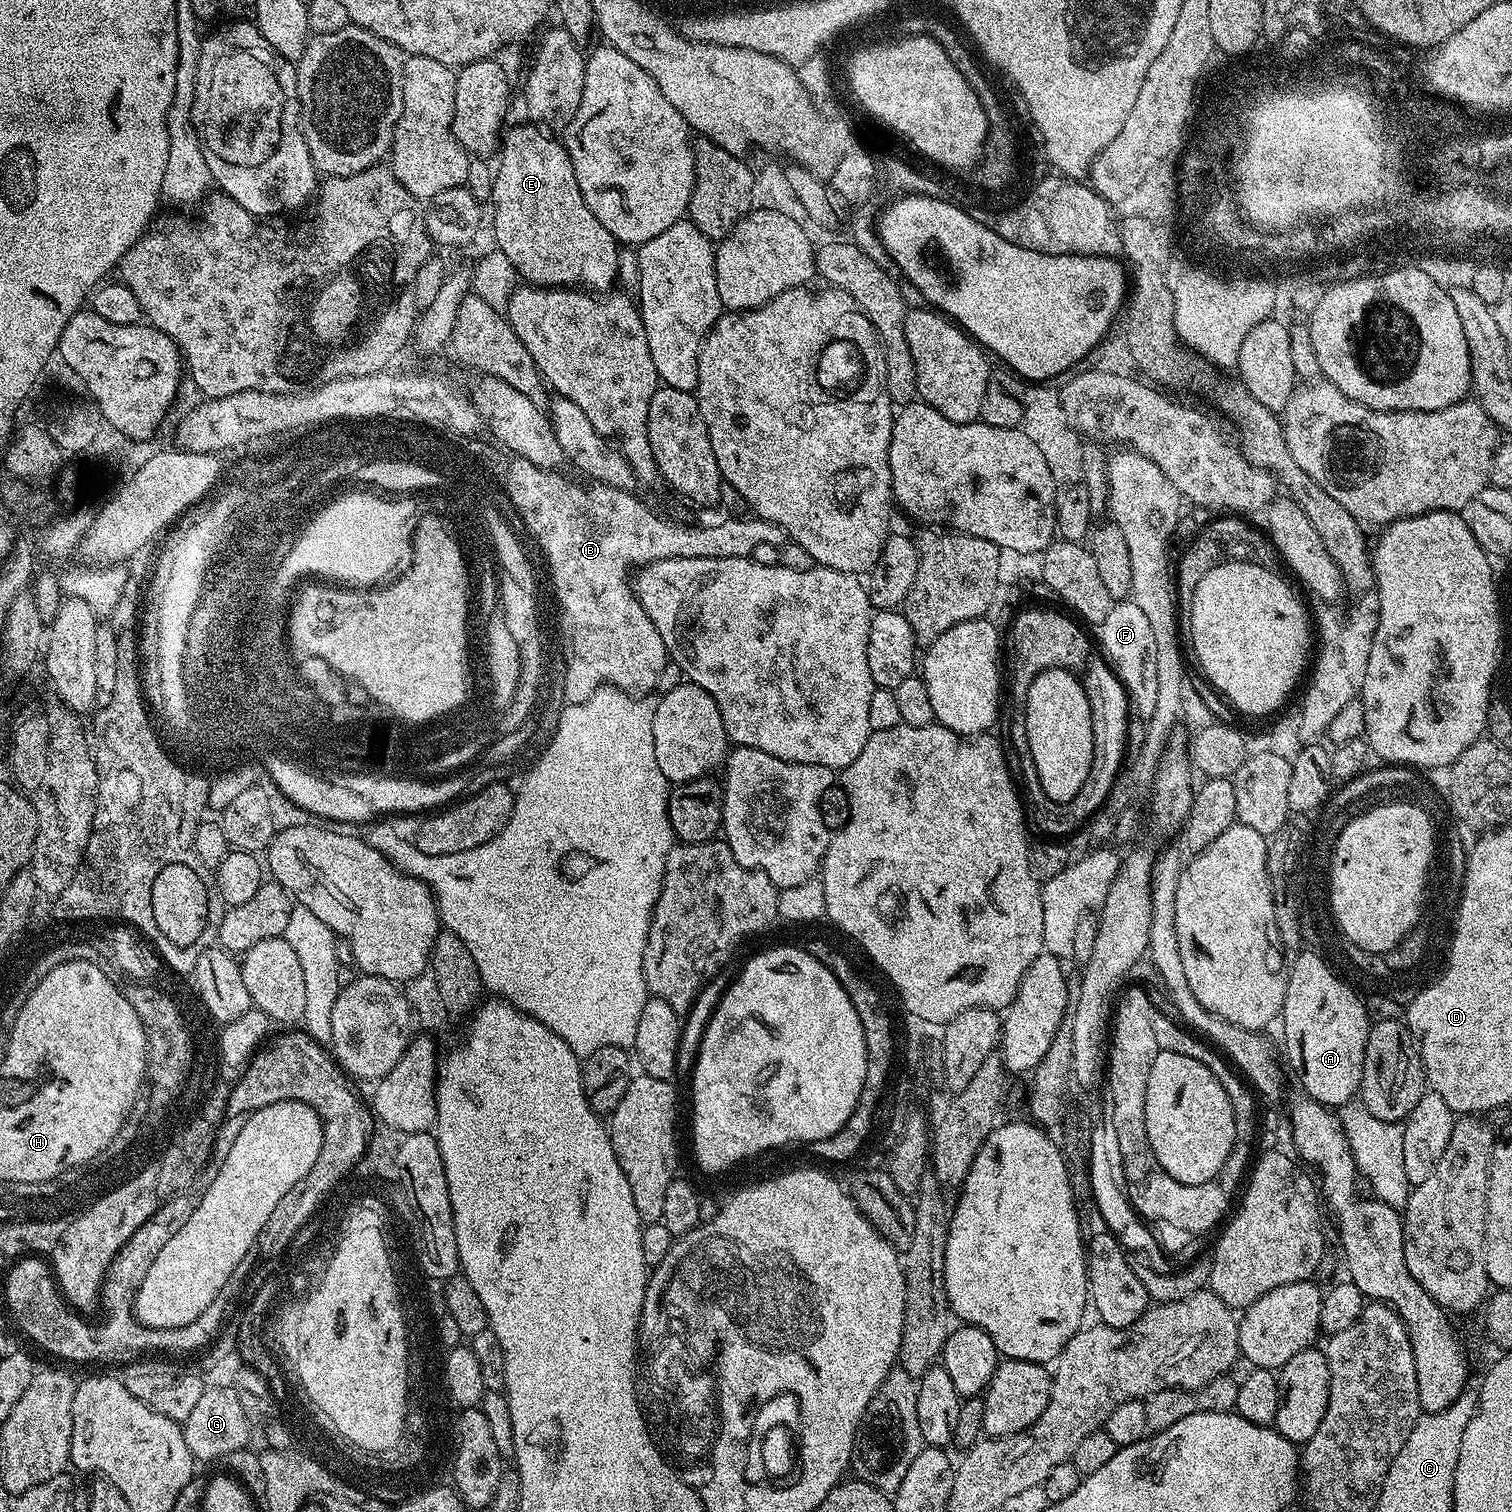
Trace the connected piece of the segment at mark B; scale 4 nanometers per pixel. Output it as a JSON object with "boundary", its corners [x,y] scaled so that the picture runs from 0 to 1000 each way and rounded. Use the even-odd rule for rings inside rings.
{"boundary":[[[343,303],[337,304],[336,315],[334,321],[336,323],[336,327],[340,335],[342,336],[343,340],[345,343],[345,345],[349,349],[350,352],[354,354],[355,358],[354,362],[360,367],[360,370],[362,372],[362,378],[365,380],[364,384],[364,391],[366,392],[370,389],[370,397],[373,397],[373,415],[375,415],[375,431],[376,431],[376,460],[378,460],[376,466],[384,466],[388,464],[388,462],[390,462],[390,459],[393,459],[396,455],[404,454],[405,455],[411,455],[412,458],[417,458],[419,459],[429,459],[431,454],[437,450],[437,446],[439,444],[439,441],[442,441],[443,435],[440,430],[440,425],[438,425],[438,419],[435,419],[435,417],[433,417],[433,411],[430,411],[430,409],[427,406],[427,403],[425,403],[425,398],[421,394],[419,384],[417,383],[417,379],[419,377],[423,377],[427,373],[431,373],[432,370],[440,370],[444,368],[452,368],[453,366],[456,368],[468,367],[470,369],[491,369],[491,368],[497,368],[497,364],[501,361],[507,358],[509,358],[509,361],[516,361],[520,357],[519,351],[514,347],[511,347],[508,344],[502,343],[497,343],[497,344],[492,344],[493,343],[479,343],[477,347],[463,347],[461,349],[454,349],[451,347],[444,347],[442,344],[438,344],[434,339],[431,339],[425,331],[418,325],[413,325],[411,323],[397,320],[395,319],[389,319],[383,320],[381,317],[375,317],[371,313],[368,311],[362,310],[356,310],[353,308],[353,306],[348,306]]]}

